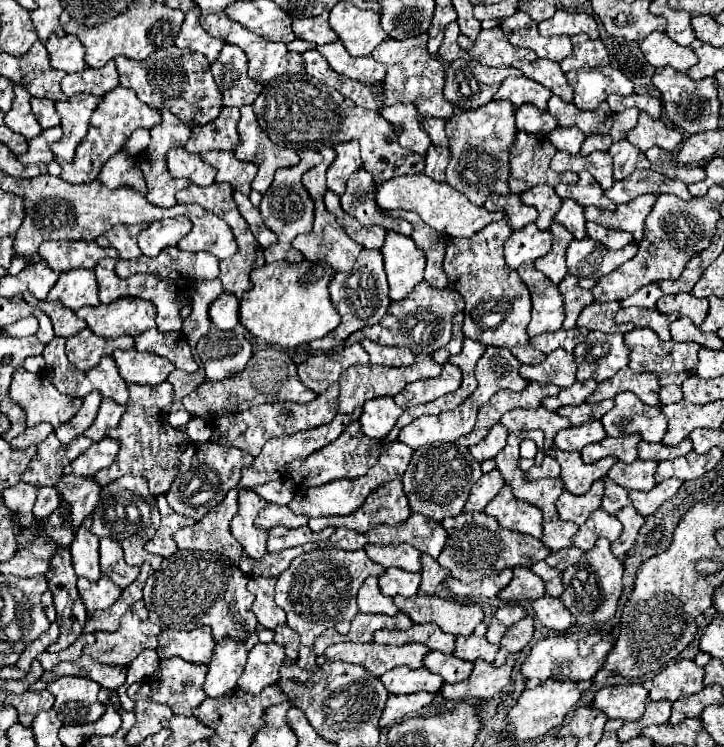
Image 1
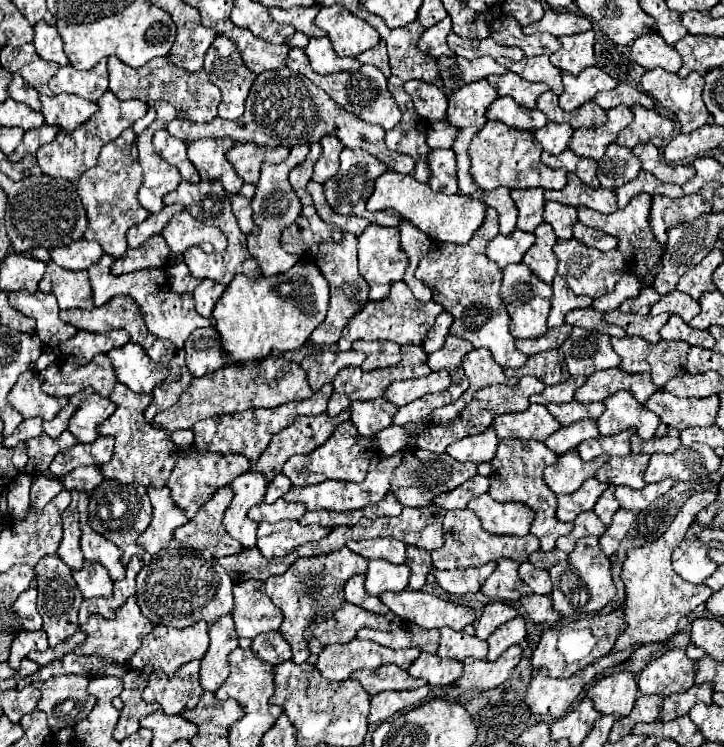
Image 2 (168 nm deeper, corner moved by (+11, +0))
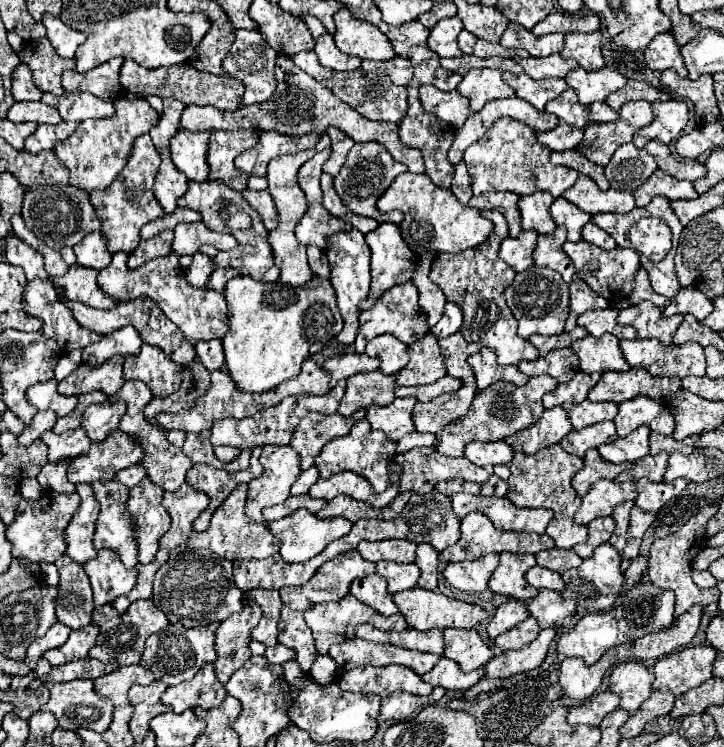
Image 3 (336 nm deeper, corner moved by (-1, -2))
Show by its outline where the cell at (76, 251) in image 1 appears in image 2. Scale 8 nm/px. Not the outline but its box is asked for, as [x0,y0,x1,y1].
[50,239,104,271]

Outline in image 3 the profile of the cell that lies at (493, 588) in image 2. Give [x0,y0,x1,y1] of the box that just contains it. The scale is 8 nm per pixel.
[488,553,538,601]

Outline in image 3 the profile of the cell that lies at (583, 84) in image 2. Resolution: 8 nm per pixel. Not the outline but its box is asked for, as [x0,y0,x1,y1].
[566,67,626,105]

